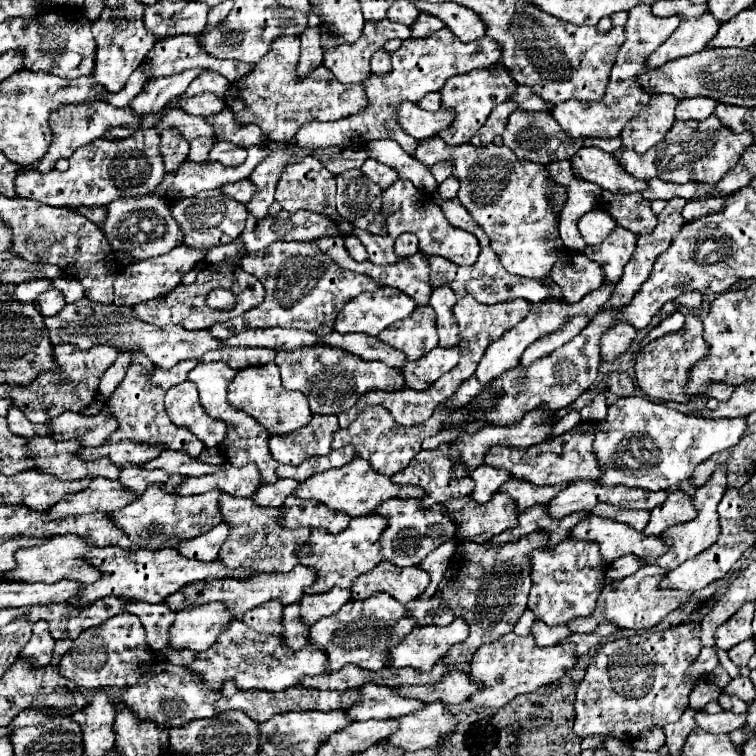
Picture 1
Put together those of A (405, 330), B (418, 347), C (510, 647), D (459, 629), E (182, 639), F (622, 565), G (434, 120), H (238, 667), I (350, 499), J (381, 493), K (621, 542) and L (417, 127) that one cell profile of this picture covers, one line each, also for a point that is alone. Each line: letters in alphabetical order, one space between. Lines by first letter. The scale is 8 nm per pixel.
A B
C
D
E
F
G L
H
I J
K

